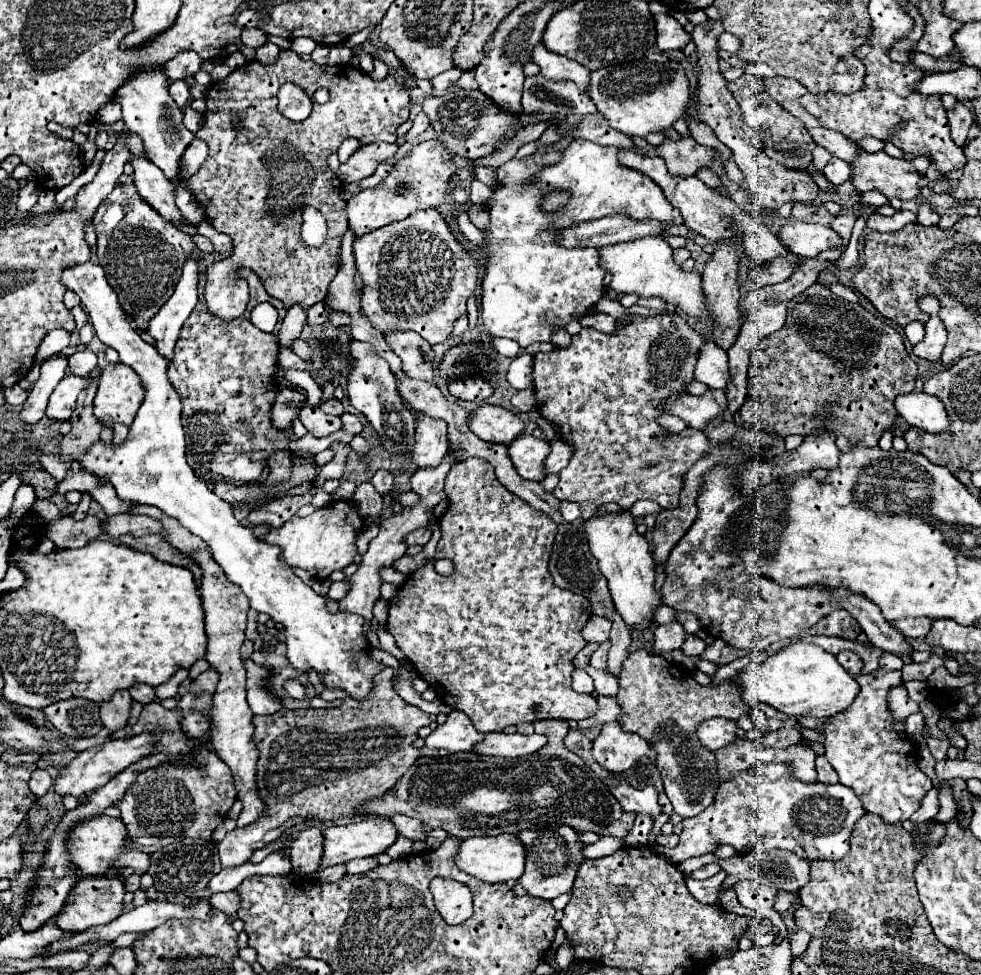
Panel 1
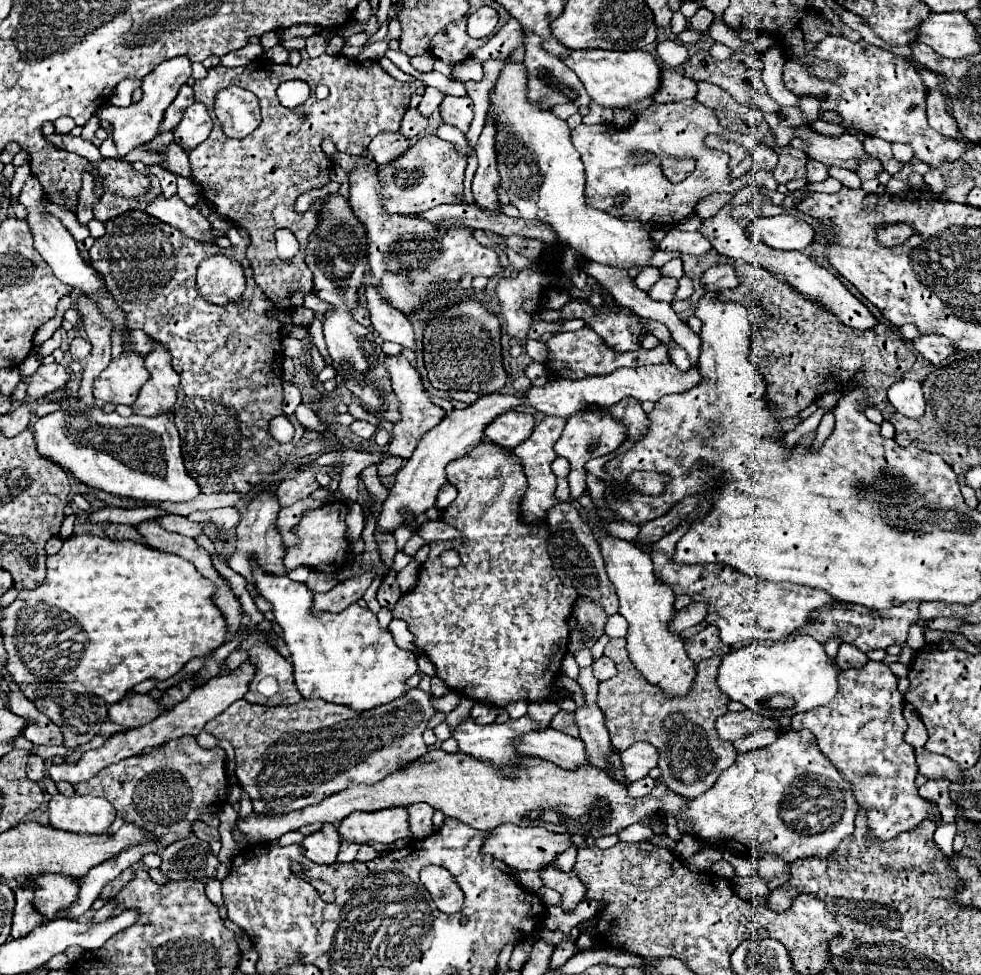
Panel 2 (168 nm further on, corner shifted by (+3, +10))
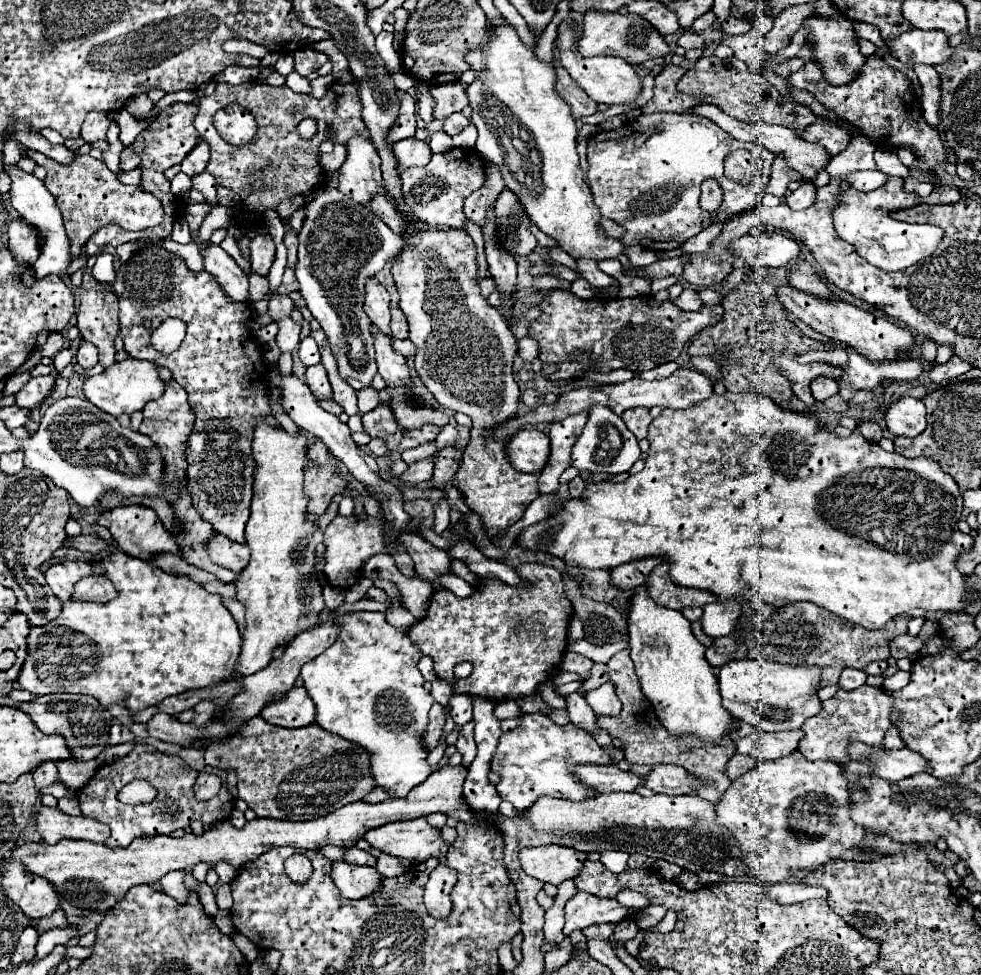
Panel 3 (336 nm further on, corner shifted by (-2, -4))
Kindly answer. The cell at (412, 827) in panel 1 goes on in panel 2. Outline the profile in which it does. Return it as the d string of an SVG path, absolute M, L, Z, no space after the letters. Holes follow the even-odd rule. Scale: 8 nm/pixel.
M415 803L415 805L409 805L409 821L411 821L411 833L417 837L417 839L423 839L423 837L429 837L433 833L433 807L427 805L427 803Z

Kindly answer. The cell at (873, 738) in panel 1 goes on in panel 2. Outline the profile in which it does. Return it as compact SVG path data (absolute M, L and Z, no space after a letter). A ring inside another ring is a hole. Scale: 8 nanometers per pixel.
M869 661L863 669L841 671L839 689L823 707L791 717L791 729L809 729L819 751L835 765L845 781L851 783L857 803L867 813L869 837L887 841L901 831L913 829L923 819L941 823L937 805L919 797L915 787L915 759L913 747L905 743L903 735L907 723L903 719L903 695L897 689L897 677L883 663Z

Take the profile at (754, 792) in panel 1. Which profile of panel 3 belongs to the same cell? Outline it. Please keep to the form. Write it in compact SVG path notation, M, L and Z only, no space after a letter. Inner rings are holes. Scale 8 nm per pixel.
M794 751L786 757L758 763L752 771L732 781L716 805L716 821L734 835L750 877L756 881L804 879L808 871L856 853L866 837L868 831L850 817L848 795L840 765L832 761L812 763L800 751ZM810 821L814 827L810 827Z

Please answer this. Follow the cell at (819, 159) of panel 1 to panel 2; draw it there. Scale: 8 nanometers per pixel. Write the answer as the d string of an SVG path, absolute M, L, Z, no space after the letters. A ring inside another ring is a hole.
M821 119L813 121L811 129L815 129L817 133L823 133L823 135L841 135L841 133L845 133L845 127L835 125L835 123L827 123L827 121L821 121Z

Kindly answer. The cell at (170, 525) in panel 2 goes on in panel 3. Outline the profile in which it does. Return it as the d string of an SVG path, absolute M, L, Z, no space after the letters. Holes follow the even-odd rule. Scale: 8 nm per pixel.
M216 533L212 539L208 539L208 547L204 547L204 551L208 553L208 557L226 569L232 569L234 573L240 573L248 559L250 559L250 551L244 543L236 543L236 541L228 541L224 535Z

